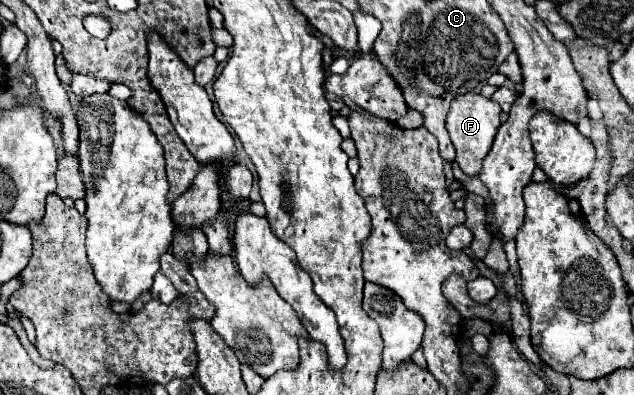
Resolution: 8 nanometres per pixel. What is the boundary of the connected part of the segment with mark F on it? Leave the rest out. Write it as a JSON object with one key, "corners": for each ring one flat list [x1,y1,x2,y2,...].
{"corners":[[466,92,466,94,460,94,458,98,452,100,450,112,446,116,446,130,450,134,454,148,456,148,456,162,464,174,476,176,480,172,482,160,492,148,498,126,500,126,498,102,484,98,482,94,476,94,476,92]]}

